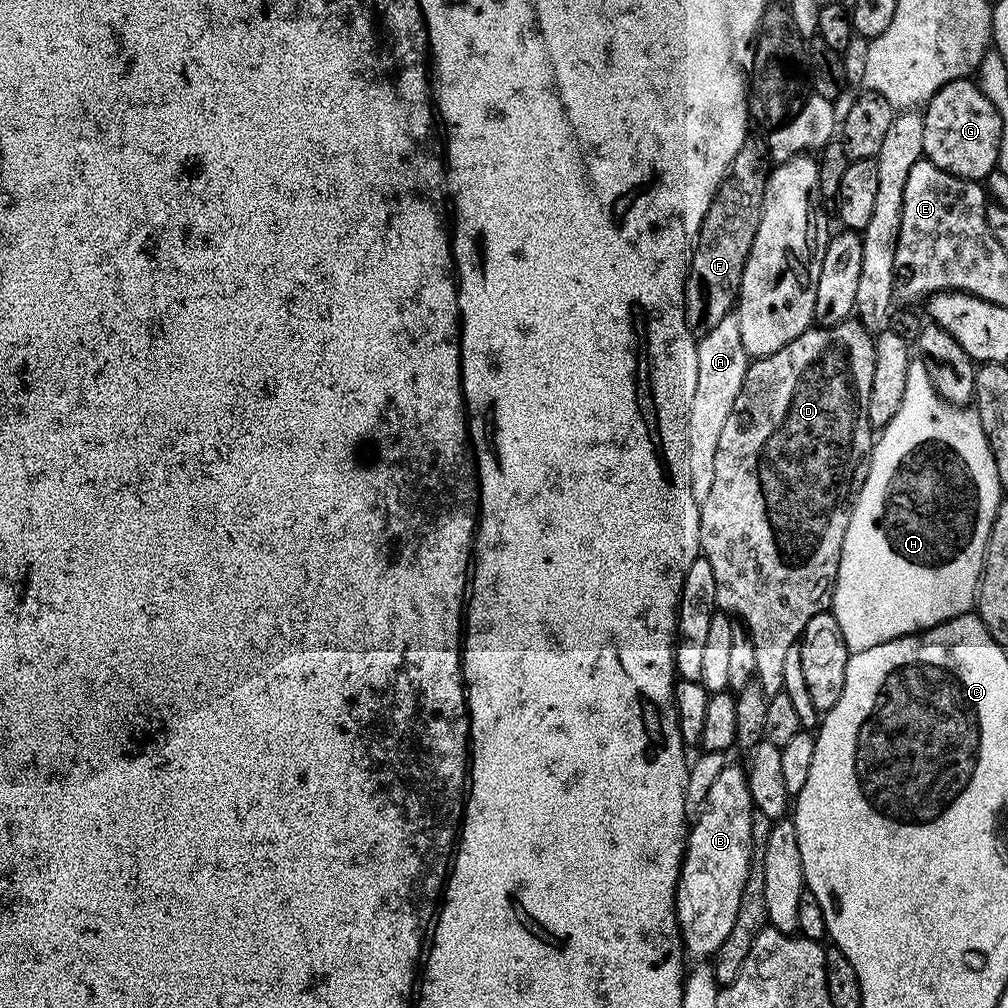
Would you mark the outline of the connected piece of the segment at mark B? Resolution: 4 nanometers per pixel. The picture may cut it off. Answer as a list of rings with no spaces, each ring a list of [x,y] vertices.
[[[732,762],[725,763],[722,774],[718,774],[718,779],[710,786],[710,794],[706,794],[706,806],[702,810],[702,818],[691,821],[688,830],[688,845],[684,851],[684,861],[680,867],[680,877],[678,878],[678,886],[676,887],[676,921],[680,923],[680,938],[684,941],[684,950],[689,957],[693,956],[693,961],[704,962],[709,958],[715,957],[718,949],[722,946],[722,942],[726,942],[726,938],[730,935],[730,930],[734,926],[734,918],[738,918],[738,906],[742,902],[742,894],[744,887],[748,881],[748,871],[752,865],[752,799],[750,798],[750,786],[748,785],[748,774],[743,767],[740,768]]]

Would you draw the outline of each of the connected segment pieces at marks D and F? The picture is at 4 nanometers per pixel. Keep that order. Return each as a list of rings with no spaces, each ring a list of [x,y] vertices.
[[[855,318],[843,320],[829,328],[808,327],[802,334],[798,334],[798,338],[786,342],[782,350],[753,359],[749,363],[742,390],[738,390],[738,398],[734,398],[734,410],[730,410],[730,418],[726,418],[722,434],[718,434],[718,454],[714,454],[714,483],[710,485],[710,494],[706,494],[700,504],[700,551],[714,570],[717,609],[743,624],[749,638],[754,642],[754,655],[758,662],[754,680],[762,686],[767,697],[784,691],[783,668],[786,653],[790,646],[799,644],[800,636],[806,630],[806,622],[810,622],[814,614],[829,611],[832,602],[842,542],[846,538],[846,530],[852,517],[854,489],[858,478],[863,477],[868,467],[874,443],[874,429],[868,421],[866,406],[870,402],[870,390],[874,386],[875,349],[873,333],[866,331]]]
[[[763,135],[745,136],[742,150],[734,154],[734,162],[710,202],[710,210],[706,210],[692,249],[692,259],[688,261],[688,276],[684,280],[686,326],[697,338],[712,330],[737,307],[742,270],[754,246],[754,234],[758,234],[768,173],[773,167],[767,139]]]

